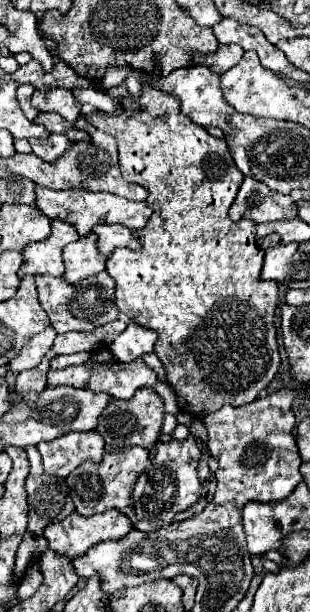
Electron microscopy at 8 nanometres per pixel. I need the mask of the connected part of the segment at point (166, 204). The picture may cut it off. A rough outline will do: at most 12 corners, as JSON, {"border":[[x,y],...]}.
{"border":[[145,86],[85,116],[149,190],[115,304],[159,334],[181,412],[279,370],[267,246],[225,140]]}

